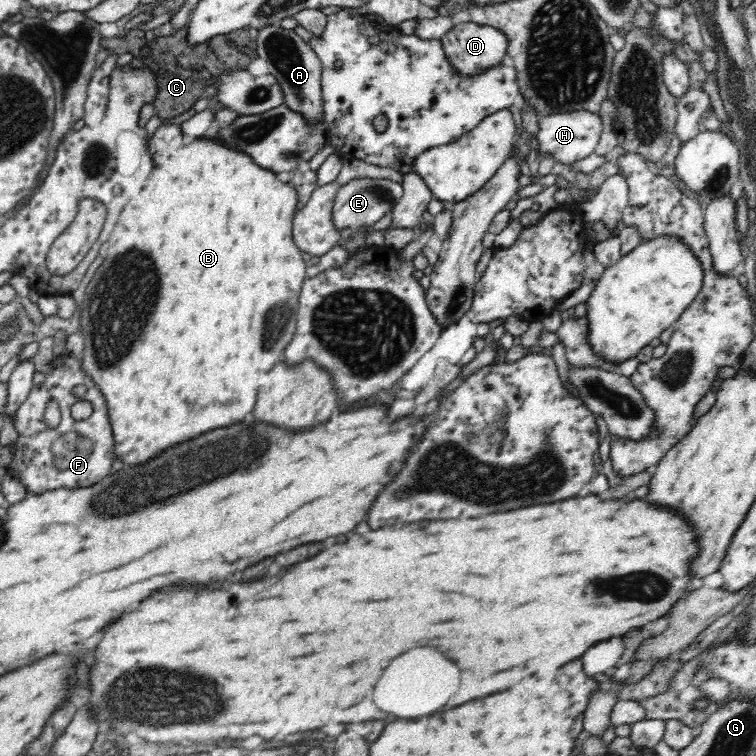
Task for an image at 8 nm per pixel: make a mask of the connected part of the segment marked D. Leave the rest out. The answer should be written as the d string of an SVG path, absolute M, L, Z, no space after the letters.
M474 22L456 23L439 41L443 46L444 56L455 70L464 78L484 74L486 70L501 64L506 54L509 39L492 26L480 26Z

